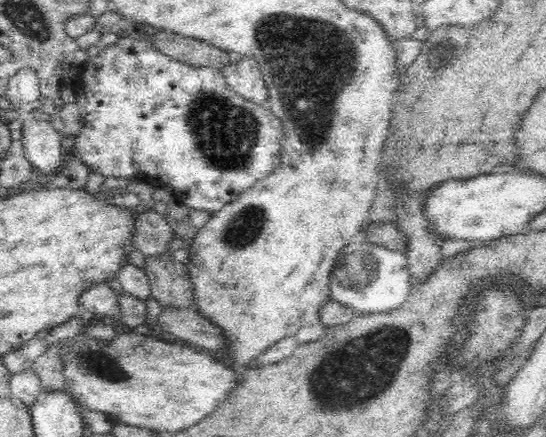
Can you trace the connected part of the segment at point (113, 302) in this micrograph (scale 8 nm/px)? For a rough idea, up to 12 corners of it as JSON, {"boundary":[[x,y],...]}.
{"boundary":[[94,285],[80,297],[86,316],[124,319],[118,292]]}

